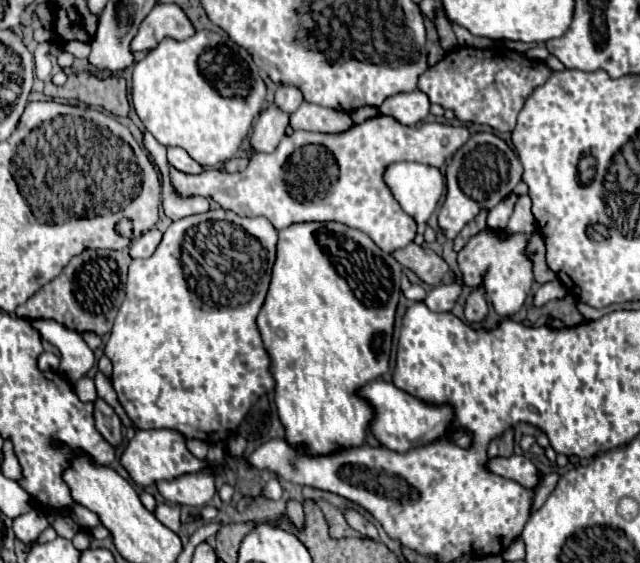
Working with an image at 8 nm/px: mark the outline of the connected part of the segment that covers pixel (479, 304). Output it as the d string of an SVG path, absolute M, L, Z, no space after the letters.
M478 285L478 287L472 289L472 293L466 297L464 315L468 322L479 323L485 319L487 314L488 303L486 301L486 293L484 293L484 285Z

